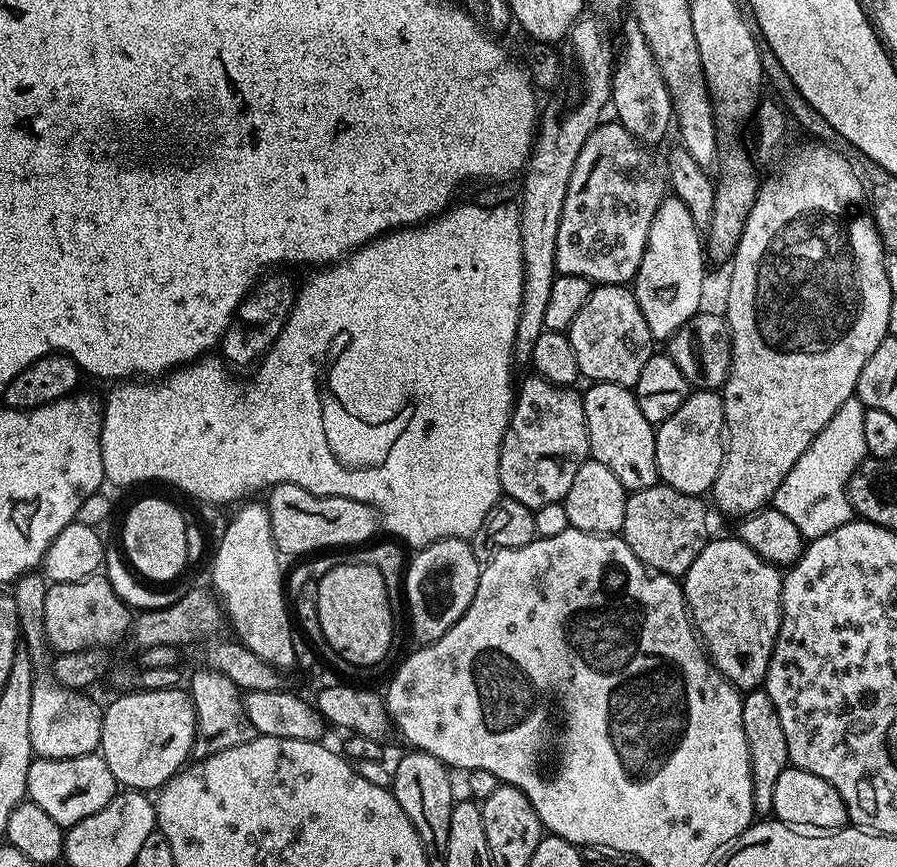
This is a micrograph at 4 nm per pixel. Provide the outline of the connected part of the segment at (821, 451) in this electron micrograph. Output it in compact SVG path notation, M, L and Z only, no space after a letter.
M855 398L842 402L838 414L822 426L822 430L806 446L802 458L794 462L790 474L782 478L771 507L777 508L809 541L817 540L830 530L853 519L852 503L848 500L848 483L868 456L866 450L866 418L864 404Z

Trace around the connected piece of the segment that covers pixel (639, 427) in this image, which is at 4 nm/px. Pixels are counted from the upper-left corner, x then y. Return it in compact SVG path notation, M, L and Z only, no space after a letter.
M592 382L587 387L582 395L591 459L602 462L602 466L606 466L606 470L610 470L610 474L614 474L629 493L654 486L660 480L656 461L656 428L646 422L642 410L638 410L635 391L614 382Z

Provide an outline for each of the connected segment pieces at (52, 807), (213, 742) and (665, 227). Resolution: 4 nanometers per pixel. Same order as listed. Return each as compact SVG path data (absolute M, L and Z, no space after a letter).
M99 754L61 760L33 759L26 774L26 786L27 799L46 810L46 814L61 826L71 826L82 822L82 818L90 818L90 814L98 814L98 810L110 803L118 791L110 766L106 766Z
M216 666L200 668L186 684L196 710L197 738L192 743L192 756L203 758L216 754L218 750L228 750L230 746L242 746L242 742L250 742L257 735L247 712L244 709L245 697L237 684Z
M675 194L665 195L654 214L654 222L650 222L650 234L646 250L642 254L642 266L634 281L636 301L642 310L642 318L646 318L646 326L650 326L653 341L667 341L668 337L691 316L701 311L700 299L704 296L704 264L706 265L706 244L690 210L686 210L686 202L682 202Z

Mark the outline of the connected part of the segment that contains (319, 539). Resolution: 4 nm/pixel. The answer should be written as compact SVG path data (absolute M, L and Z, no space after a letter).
M277 484L267 496L266 507L272 541L276 543L277 553L285 557L303 557L321 550L344 550L349 546L364 546L375 537L372 535L375 534L376 528L378 532L376 509L357 500L341 496L315 496L302 490L302 486L293 484Z

